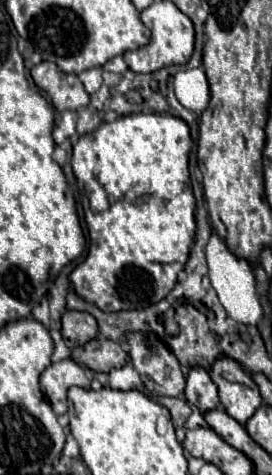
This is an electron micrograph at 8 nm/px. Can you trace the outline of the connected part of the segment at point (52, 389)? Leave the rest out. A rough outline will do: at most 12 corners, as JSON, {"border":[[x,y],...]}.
{"border":[[71,358],[41,374],[41,390],[57,414],[67,412],[69,386],[89,388],[85,366]]}

